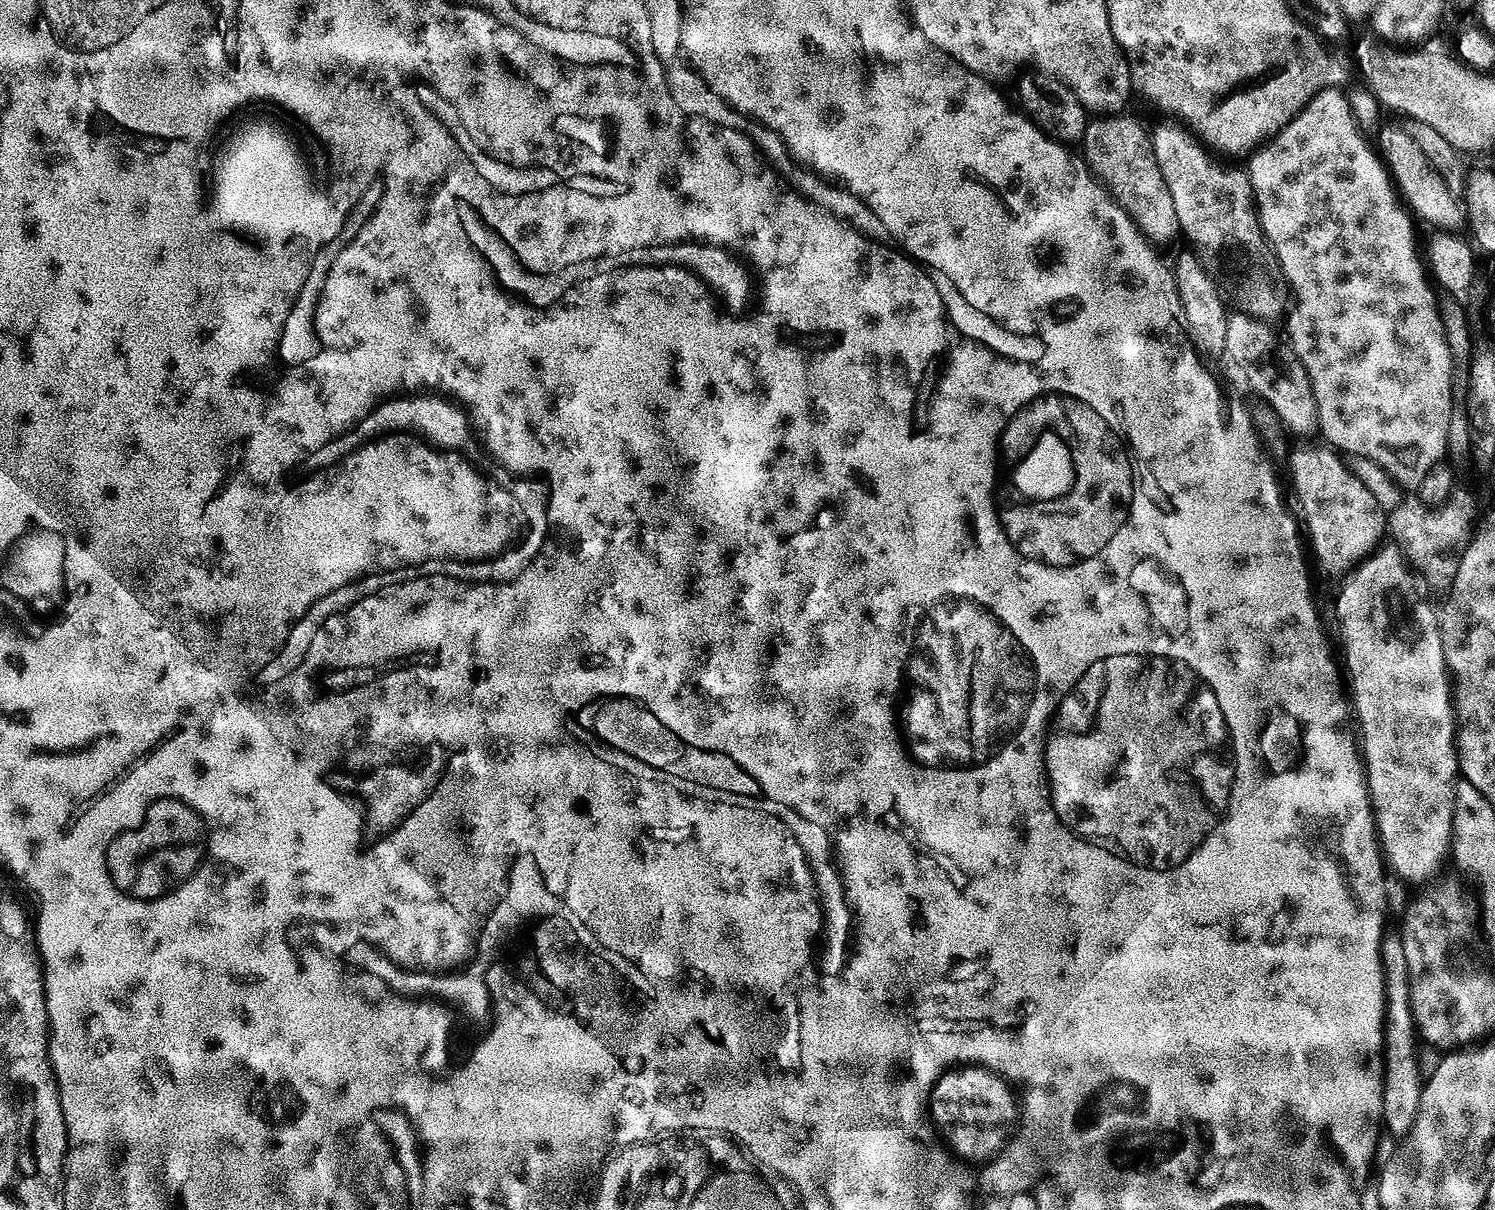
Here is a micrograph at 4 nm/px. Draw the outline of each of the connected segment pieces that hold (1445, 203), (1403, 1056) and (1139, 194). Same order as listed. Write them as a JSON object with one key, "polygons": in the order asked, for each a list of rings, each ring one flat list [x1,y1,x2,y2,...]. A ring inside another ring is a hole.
{"polygons":[[[1385,123,1378,133,1379,140,1378,150,1382,161,1390,173,1400,200,1410,209,1411,215,1417,221,1425,220,1429,229,1459,233,1466,224,1463,203,1458,199,1457,193,1448,189,1442,174,1438,174,1434,166,1430,166,1430,158,1422,154,1418,142,1410,138,1407,129,1401,125,1399,128,1396,124]],[[1394,924,1385,927,1384,936,1380,942,1380,961,1383,964,1384,976,1384,1050,1381,1056,1384,1060,1384,1073,1381,1076,1383,1082,1382,1116,1381,1121,1388,1129,1403,1136,1417,1114,1418,1102,1423,1088,1422,1072,1416,1058,1416,1044,1418,1036,1409,1008,1409,980,1406,970,1406,956,1403,953,1402,940,1399,927]],[[1106,114,1091,119,1080,143,1081,157,1092,175,1153,245,1170,243,1179,235,1174,198,1154,157,1151,135,1129,114]]]}

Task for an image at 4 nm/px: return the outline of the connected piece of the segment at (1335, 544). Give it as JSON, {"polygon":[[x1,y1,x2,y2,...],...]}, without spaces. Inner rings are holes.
{"polygon":[[1328,446,1300,447,1304,448,1294,449,1288,460,1288,472,1292,475,1292,488,1308,527,1306,540,1312,543,1317,562,1340,578,1377,551,1379,540,1386,536,1386,512,1374,502,1374,494,1350,474,1347,463,1337,451]]}

